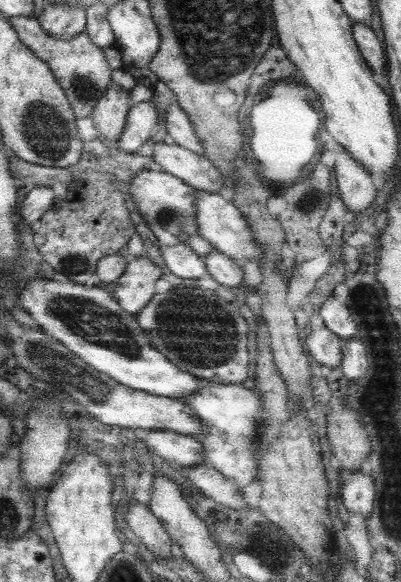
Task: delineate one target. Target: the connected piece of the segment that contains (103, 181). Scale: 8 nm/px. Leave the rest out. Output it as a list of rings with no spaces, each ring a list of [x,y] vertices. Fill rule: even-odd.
[[[106,171],[77,172],[76,181],[67,185],[65,195],[55,198],[33,227],[33,243],[43,261],[55,271],[53,281],[84,281],[95,273],[97,261],[116,254],[133,235],[134,228],[124,204],[126,196],[115,181]]]

